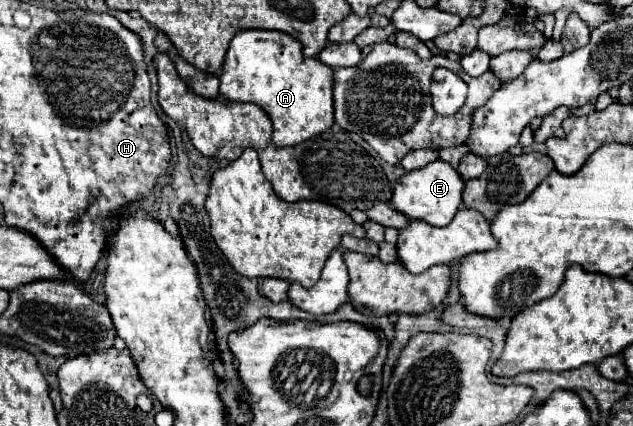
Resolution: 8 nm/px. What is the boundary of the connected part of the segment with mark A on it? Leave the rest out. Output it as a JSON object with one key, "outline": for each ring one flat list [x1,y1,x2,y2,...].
{"outline":[[239,31,225,53,219,93,229,101,255,103,261,107,273,121,273,143,277,147,297,145,335,123,333,69,357,65,361,61,361,49,355,43,327,43,319,59,305,57,301,43,281,31]]}

